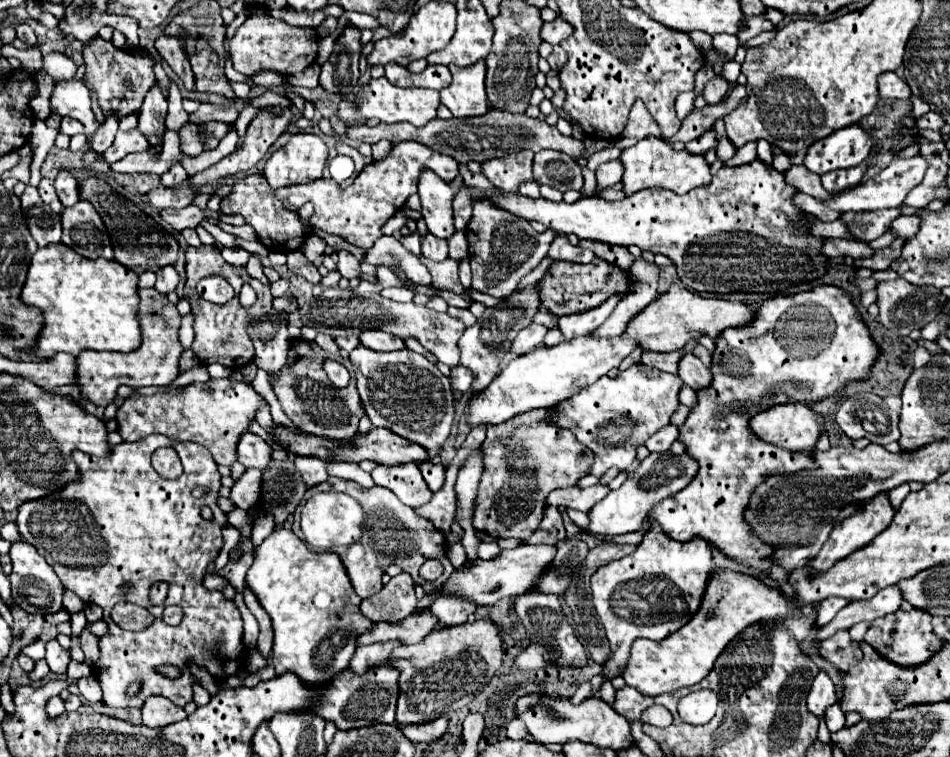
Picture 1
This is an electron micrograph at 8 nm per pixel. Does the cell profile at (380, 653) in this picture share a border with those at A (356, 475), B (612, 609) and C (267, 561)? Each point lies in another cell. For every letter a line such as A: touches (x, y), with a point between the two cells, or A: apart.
A: apart
B: apart
C: touches (351, 656)

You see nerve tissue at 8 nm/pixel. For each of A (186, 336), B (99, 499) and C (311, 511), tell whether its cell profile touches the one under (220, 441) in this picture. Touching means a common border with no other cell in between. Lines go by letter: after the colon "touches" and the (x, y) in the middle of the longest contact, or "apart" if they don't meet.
A: apart
B: touches (178, 442)
C: apart

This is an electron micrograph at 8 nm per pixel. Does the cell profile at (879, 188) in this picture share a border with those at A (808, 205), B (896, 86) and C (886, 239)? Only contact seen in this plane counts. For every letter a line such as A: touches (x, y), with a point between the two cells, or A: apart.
A: touches (831, 208)
B: apart
C: apart

